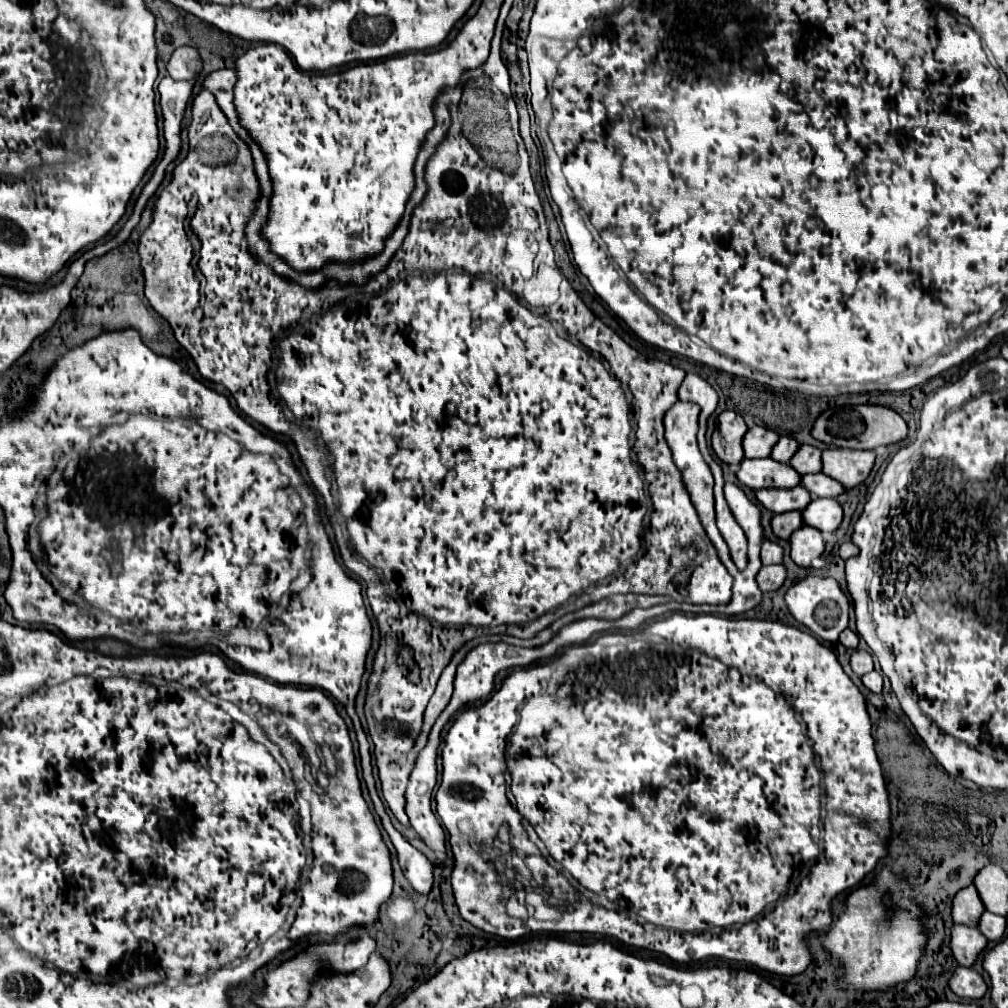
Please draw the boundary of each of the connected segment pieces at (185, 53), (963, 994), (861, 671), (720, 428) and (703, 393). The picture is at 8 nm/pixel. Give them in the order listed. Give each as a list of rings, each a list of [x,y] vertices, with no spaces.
[[[179,47],[167,63],[167,71],[173,79],[195,79],[201,73],[201,57],[193,47]]]
[[[957,967],[949,979],[949,987],[961,999],[981,999],[987,991],[983,977],[971,967]]]
[[[853,651],[851,655],[851,669],[853,673],[857,673],[859,677],[873,671],[873,659],[867,651]]]
[[[735,411],[719,413],[715,419],[715,431],[711,435],[711,447],[715,455],[729,465],[741,463],[743,459],[741,441],[745,433],[747,433],[747,425],[739,413]]]
[[[687,373],[681,387],[679,387],[679,401],[693,401],[701,407],[699,413],[699,433],[697,439],[705,441],[705,429],[707,429],[707,417],[715,411],[717,407],[717,393],[713,391],[713,387],[703,381],[699,375],[695,373]]]

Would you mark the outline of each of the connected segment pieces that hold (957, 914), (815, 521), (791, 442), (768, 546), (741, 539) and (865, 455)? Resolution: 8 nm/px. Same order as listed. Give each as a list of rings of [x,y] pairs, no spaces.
[[[973,885],[961,889],[955,897],[953,897],[953,909],[951,909],[951,919],[953,923],[961,923],[967,927],[977,927],[981,913],[985,911],[977,889]]]
[[[813,499],[807,509],[801,511],[803,525],[809,525],[813,529],[819,529],[821,533],[833,533],[841,519],[843,519],[843,509],[835,499]]]
[[[781,435],[779,441],[775,443],[775,449],[771,451],[771,457],[773,457],[775,461],[779,461],[779,463],[789,463],[789,459],[791,459],[791,455],[797,451],[797,447],[799,447],[799,443],[797,443],[795,439]]]
[[[763,541],[763,545],[761,545],[761,563],[763,565],[775,565],[775,563],[781,563],[781,559],[783,559],[783,549],[777,543]]]
[[[699,445],[699,449],[701,449],[701,455],[705,457],[705,463],[711,467],[711,473],[713,473],[713,479],[715,479],[713,491],[715,491],[715,515],[717,515],[719,533],[723,535],[723,539],[729,545],[729,553],[731,553],[733,563],[737,565],[739,571],[743,571],[747,567],[747,539],[745,539],[745,533],[737,525],[737,521],[731,517],[731,511],[729,511],[729,507],[723,499],[723,473],[721,473],[719,463],[713,459],[707,445]]]
[[[825,449],[821,453],[823,475],[833,477],[845,489],[857,487],[873,469],[873,451],[853,451],[853,449]]]

